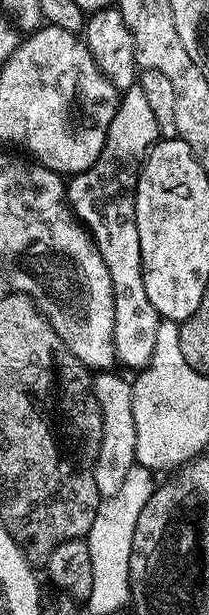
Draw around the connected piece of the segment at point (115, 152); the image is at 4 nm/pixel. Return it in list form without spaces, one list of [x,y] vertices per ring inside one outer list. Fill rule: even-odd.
[[[139,84],[127,88],[120,95],[117,111],[111,120],[111,128],[107,128],[107,140],[103,144],[103,152],[81,174],[74,174],[67,182],[67,201],[74,214],[83,223],[86,230],[93,235],[107,268],[111,272],[113,295],[117,300],[115,312],[115,336],[118,361],[124,366],[130,366],[133,372],[144,370],[155,352],[155,336],[159,332],[159,324],[163,321],[158,314],[155,304],[147,300],[147,288],[143,288],[143,268],[141,267],[141,253],[139,252],[139,228],[135,224],[135,194],[137,181],[141,176],[145,159],[150,150],[159,141],[155,112],[151,112],[148,101]]]

